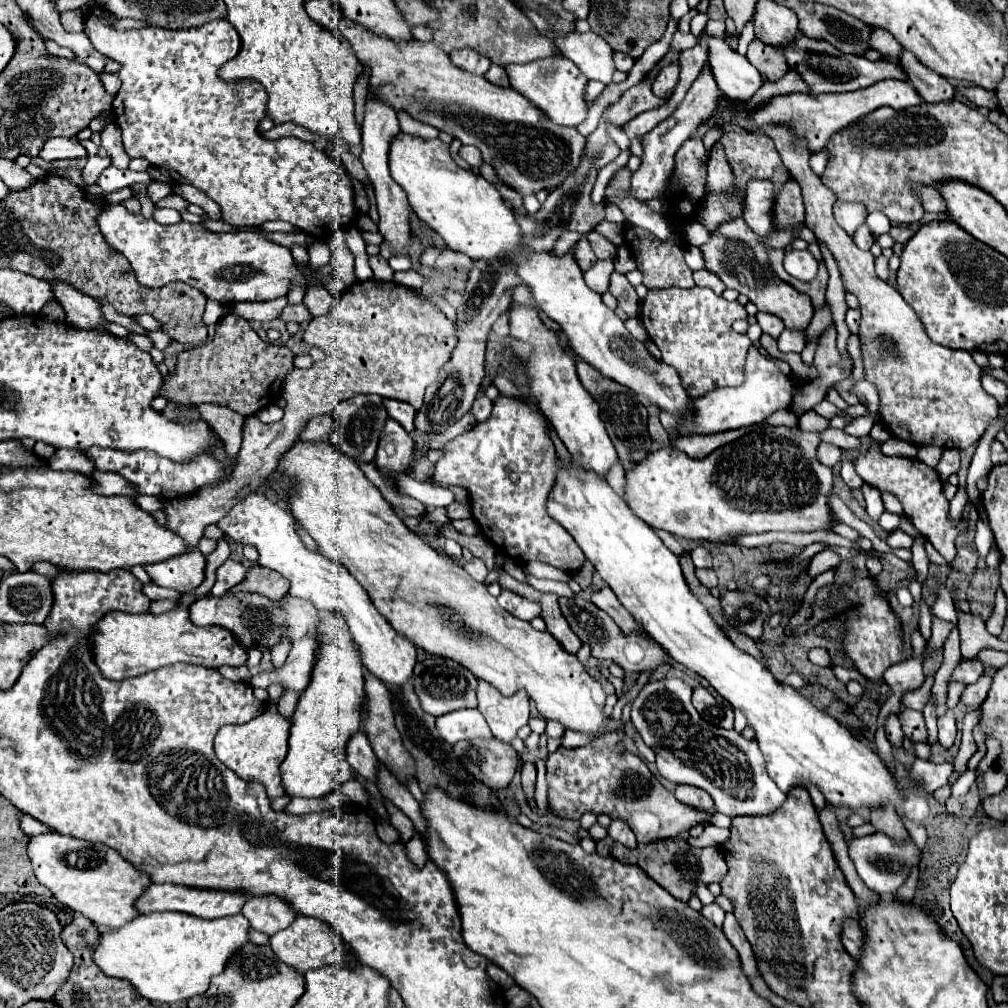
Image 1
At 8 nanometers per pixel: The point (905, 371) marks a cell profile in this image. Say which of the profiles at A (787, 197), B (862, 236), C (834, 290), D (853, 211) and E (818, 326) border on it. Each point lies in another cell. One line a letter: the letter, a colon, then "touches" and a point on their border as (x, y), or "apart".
A: touches (802, 198)
B: touches (857, 245)
C: touches (836, 265)
D: touches (836, 221)
E: apart

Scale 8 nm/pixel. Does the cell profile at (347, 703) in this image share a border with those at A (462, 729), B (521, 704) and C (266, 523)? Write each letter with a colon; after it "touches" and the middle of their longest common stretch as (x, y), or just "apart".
A: apart
B: apart
C: touches (350, 634)

